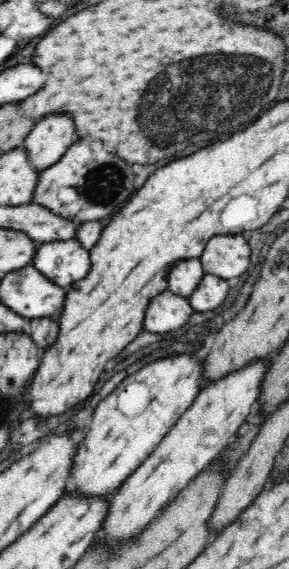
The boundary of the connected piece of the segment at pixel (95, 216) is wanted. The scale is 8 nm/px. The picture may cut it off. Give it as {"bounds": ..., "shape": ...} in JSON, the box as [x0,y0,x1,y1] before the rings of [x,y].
{"bounds":[32,142,138,223],"shape":[[[77,142],[67,148],[67,152],[58,160],[40,172],[37,188],[32,202],[41,204],[53,215],[61,216],[75,223],[100,221],[125,207],[129,198],[135,194],[135,177],[138,167],[129,164],[116,154],[109,154],[103,148],[103,142]]]}

